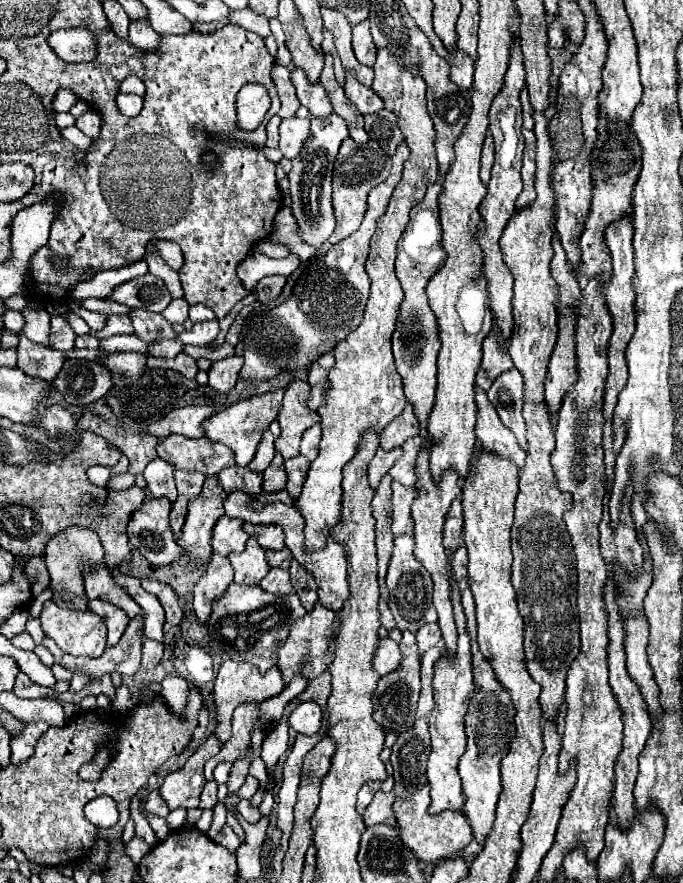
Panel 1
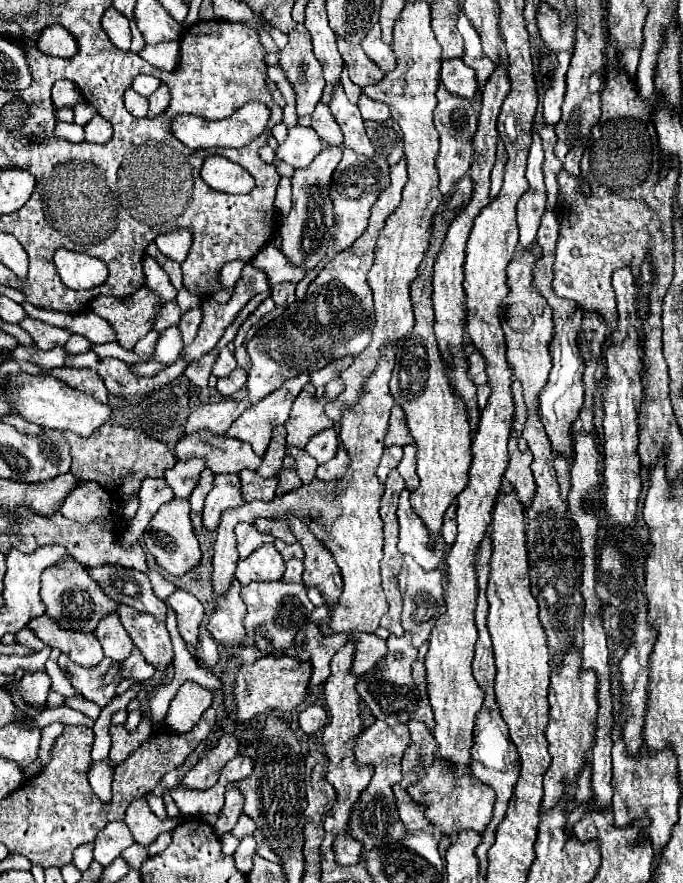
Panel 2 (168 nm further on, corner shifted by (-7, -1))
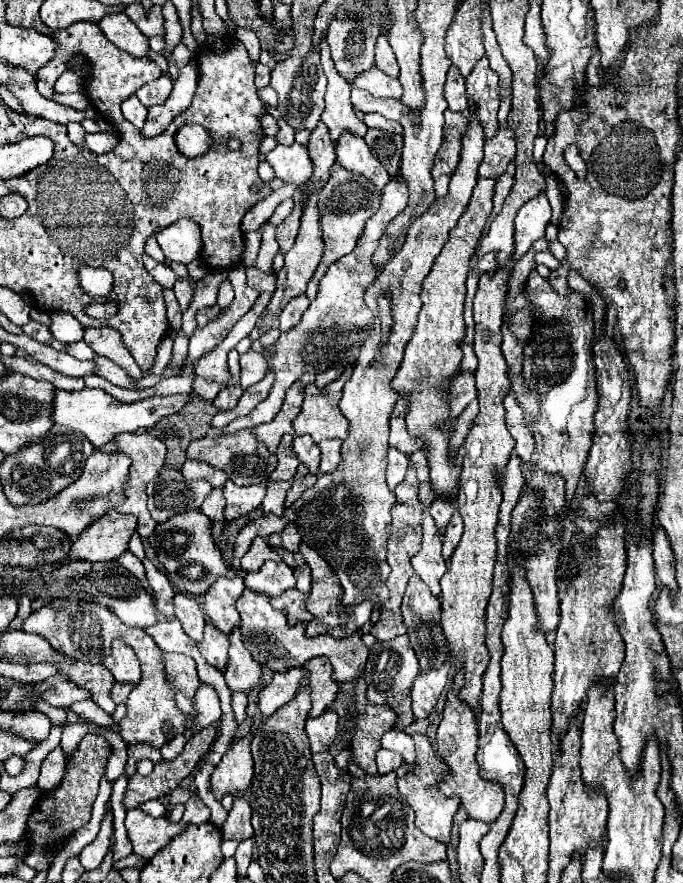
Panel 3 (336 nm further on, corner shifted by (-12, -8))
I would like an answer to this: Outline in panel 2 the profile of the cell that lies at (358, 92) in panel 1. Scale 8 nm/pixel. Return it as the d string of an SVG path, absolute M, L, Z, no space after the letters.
M361 93L359 97L359 111L363 115L363 119L371 119L371 121L385 121L389 119L389 107L381 101L371 101L365 93Z

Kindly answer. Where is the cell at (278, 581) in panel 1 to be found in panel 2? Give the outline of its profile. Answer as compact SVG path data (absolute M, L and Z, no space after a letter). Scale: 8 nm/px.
M289 559L283 575L283 583L303 583L303 561L301 559Z

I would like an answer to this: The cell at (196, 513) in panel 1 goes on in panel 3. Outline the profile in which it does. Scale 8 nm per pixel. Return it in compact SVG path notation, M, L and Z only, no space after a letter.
M232 480L224 484L224 498L226 498L226 510L224 516L226 520L234 520L240 516L250 514L256 510L266 494L266 484L256 484L256 486L236 486Z

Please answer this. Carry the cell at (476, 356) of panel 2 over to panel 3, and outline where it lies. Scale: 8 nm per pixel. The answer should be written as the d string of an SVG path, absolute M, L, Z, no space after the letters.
M466 372L466 374L458 374L450 380L448 386L448 408L450 408L450 422L454 424L456 418L460 416L460 412L466 408L466 404L470 400L476 398L476 384L474 384L474 374Z

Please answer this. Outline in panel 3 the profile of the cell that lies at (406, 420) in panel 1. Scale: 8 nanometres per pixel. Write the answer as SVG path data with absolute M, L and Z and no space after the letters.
M400 396L398 404L390 416L390 446L398 448L404 454L412 454L418 448L422 448L422 442L418 440L418 436L412 436L406 428L406 412L408 412L408 398Z

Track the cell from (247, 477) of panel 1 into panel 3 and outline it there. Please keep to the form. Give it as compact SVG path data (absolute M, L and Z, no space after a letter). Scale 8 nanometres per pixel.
M268 482L268 486L266 486L266 498L262 502L266 514L282 516L288 488L290 488L290 482Z

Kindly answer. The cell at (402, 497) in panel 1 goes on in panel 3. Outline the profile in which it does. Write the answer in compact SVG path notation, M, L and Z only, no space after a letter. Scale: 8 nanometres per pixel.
M426 512L422 520L424 540L420 552L412 558L412 566L422 582L426 582L434 596L440 598L440 578L446 572L446 562L442 558L442 536L436 530L432 516Z

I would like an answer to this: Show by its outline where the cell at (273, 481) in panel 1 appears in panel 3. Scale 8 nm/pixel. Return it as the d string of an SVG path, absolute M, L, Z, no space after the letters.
M300 464L298 472L296 472L296 478L292 482L292 488L288 490L288 496L286 496L286 508L292 506L300 498L300 494L304 490L308 490L310 486L314 486L314 482L316 482L316 474L310 474L308 468L304 468L304 464Z

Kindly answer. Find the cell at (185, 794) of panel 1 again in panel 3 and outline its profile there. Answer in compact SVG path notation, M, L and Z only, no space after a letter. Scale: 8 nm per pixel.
M244 736L232 744L232 748L222 756L220 764L212 774L212 792L218 800L222 796L244 794L254 776L254 762L250 754L250 738Z

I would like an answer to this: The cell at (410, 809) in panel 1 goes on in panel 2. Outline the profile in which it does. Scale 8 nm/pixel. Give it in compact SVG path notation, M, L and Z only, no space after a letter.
M439 757L429 767L427 775L417 783L407 787L413 801L425 807L425 817L433 827L439 827L443 835L455 835L463 829L473 829L477 833L483 833L493 817L493 803L495 793L491 787L475 781L471 773L465 773L463 777L455 777Z

